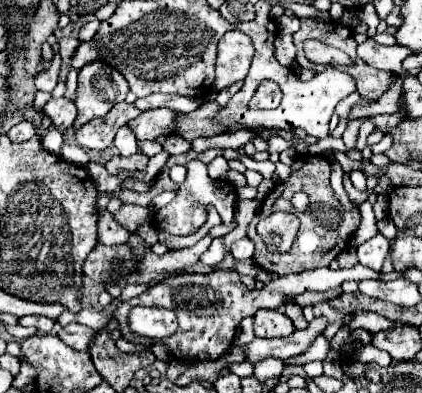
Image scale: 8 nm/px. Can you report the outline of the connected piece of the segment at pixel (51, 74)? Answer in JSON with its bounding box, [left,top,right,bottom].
[35,54,61,92]

